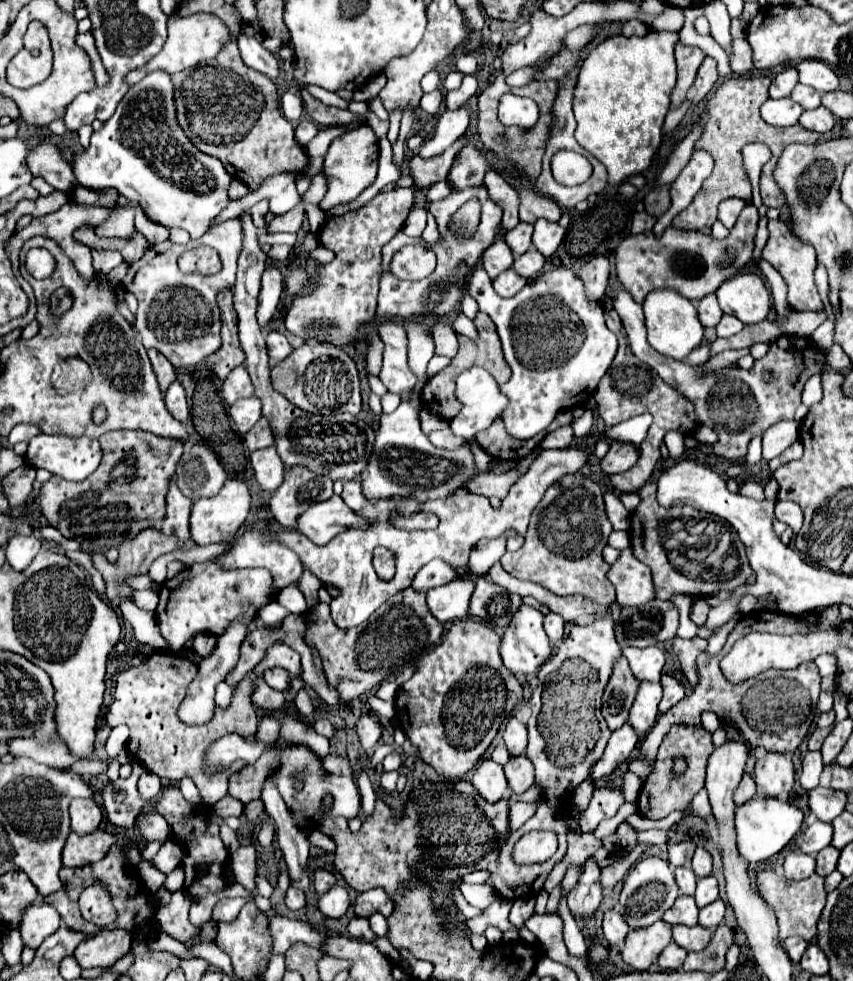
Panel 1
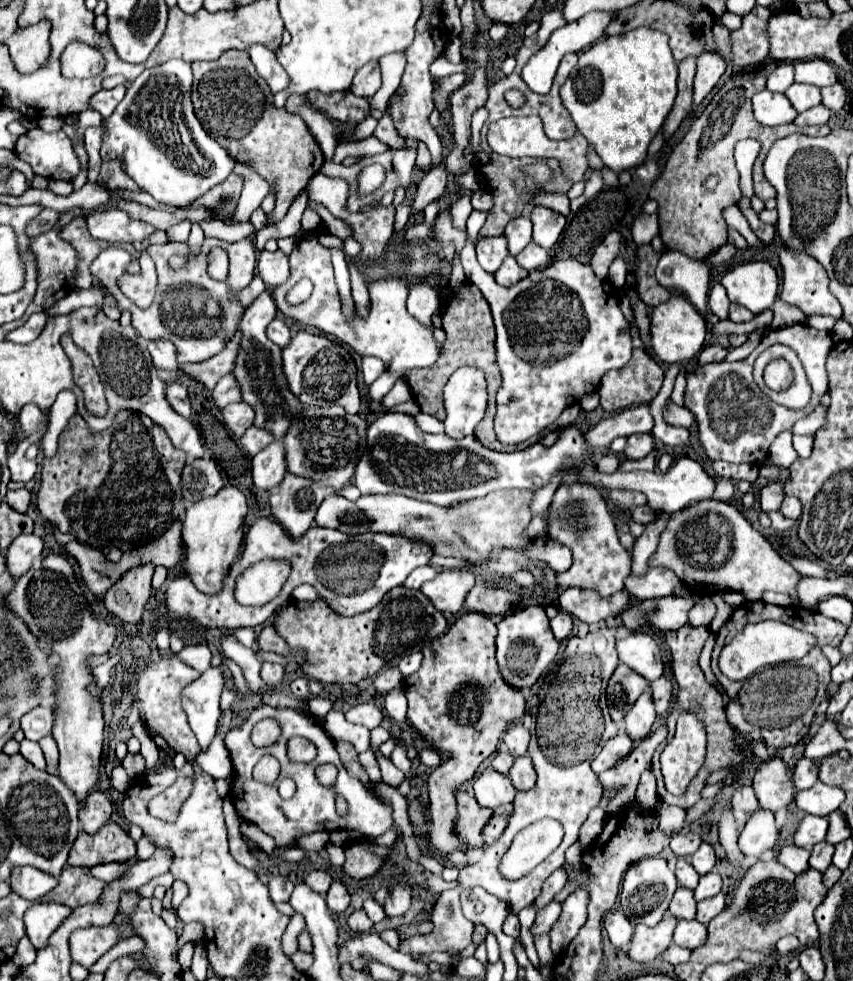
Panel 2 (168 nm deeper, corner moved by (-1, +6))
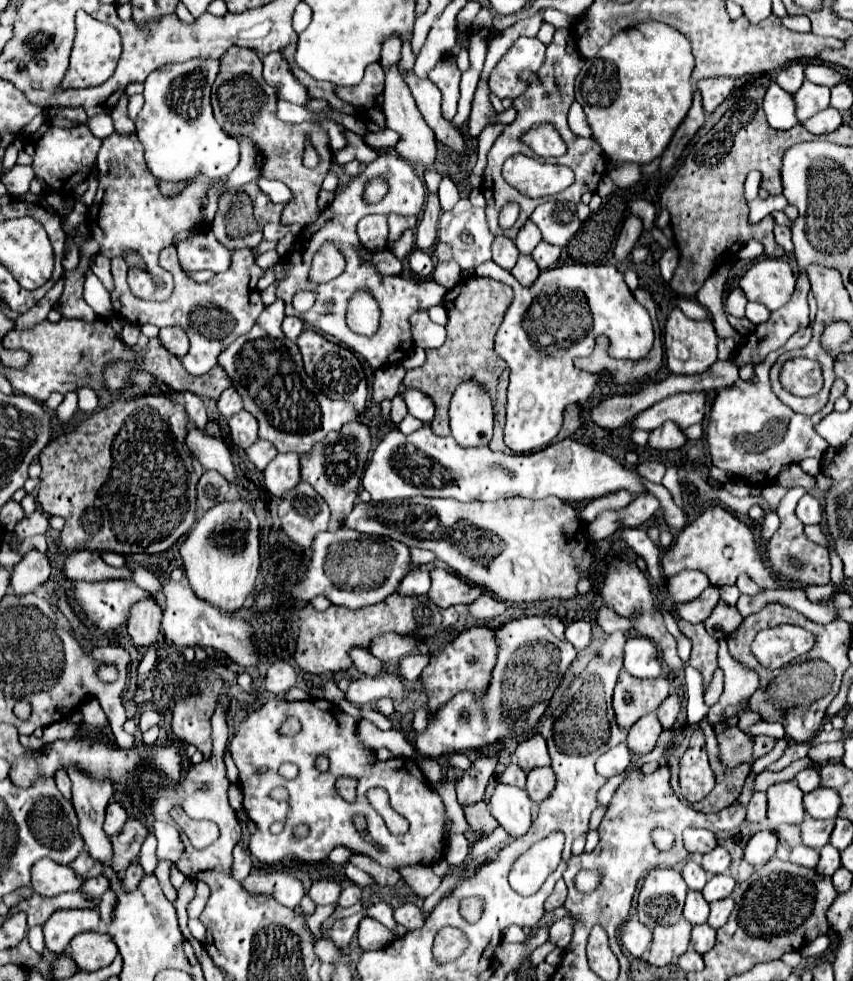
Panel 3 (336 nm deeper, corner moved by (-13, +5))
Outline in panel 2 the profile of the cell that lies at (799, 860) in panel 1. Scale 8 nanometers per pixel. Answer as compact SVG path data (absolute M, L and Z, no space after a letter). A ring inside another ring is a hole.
M783 846L779 852L779 862L791 872L803 872L809 868L809 850L799 846Z

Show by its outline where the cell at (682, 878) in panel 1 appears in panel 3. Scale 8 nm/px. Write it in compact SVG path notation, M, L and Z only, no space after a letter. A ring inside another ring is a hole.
M691 859L685 863L681 873L683 873L683 879L685 879L687 887L693 889L693 891L701 891L705 887L705 883L707 883L705 869L701 865L697 865L695 861L691 861Z

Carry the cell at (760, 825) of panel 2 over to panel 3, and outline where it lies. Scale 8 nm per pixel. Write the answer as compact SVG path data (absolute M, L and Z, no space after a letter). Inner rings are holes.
M759 831L749 839L745 847L745 859L755 867L765 865L775 855L775 847L777 835L773 831Z

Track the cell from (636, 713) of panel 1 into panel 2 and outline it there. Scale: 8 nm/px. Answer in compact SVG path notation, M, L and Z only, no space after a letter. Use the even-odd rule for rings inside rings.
M649 692L641 694L639 700L635 702L635 706L631 708L631 712L625 716L627 736L631 736L631 740L643 740L651 732L655 718L657 718L657 714L655 714L651 694Z

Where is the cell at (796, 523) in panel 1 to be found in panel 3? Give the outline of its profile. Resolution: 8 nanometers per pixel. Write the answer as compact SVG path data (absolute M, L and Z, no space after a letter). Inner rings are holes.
M803 495L799 505L797 505L797 517L803 521L803 525L821 523L821 519L823 519L821 503L815 497L811 497L811 495Z

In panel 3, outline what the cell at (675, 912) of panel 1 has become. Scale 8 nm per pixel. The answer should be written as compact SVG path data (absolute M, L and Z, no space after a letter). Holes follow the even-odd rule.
M689 891L687 893L687 901L685 901L685 907L683 907L683 917L687 921L691 921L693 925L707 921L709 903L703 899L703 895L699 891Z

